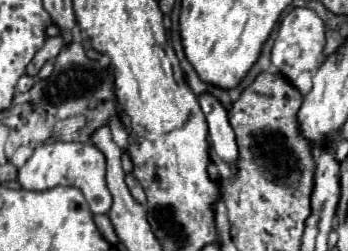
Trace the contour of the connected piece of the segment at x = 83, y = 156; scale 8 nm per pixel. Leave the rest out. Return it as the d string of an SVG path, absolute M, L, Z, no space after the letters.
M83 142L41 144L23 168L19 168L19 184L25 190L45 192L55 186L75 186L83 192L93 214L107 214L111 208L111 192L105 184L105 156L99 148Z

